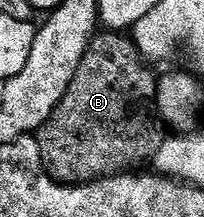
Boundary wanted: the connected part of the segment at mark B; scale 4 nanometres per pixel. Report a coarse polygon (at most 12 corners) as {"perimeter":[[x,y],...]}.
{"perimeter":[[128,33],[89,43],[35,131],[82,186],[152,163],[159,78]]}

